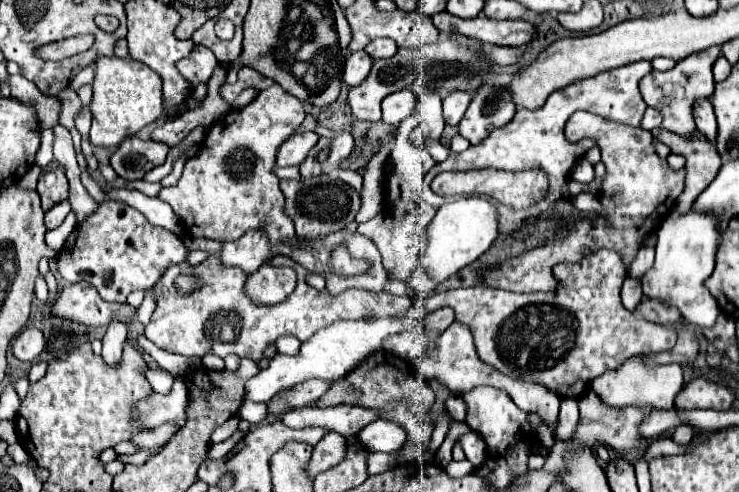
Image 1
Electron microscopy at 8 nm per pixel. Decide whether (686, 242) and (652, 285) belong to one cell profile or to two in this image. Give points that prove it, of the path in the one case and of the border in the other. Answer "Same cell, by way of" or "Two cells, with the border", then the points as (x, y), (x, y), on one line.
Same cell, by way of (674, 261)

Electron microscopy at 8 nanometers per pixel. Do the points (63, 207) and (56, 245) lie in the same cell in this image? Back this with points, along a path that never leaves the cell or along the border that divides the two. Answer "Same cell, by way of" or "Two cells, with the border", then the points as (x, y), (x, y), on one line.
Two cells, with the border (48, 230), (53, 230), (57, 227), (60, 227), (65, 222), (65, 219), (70, 213), (70, 210)

